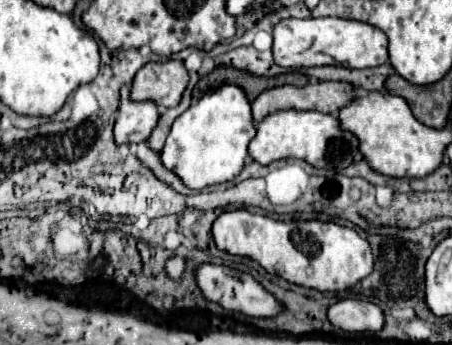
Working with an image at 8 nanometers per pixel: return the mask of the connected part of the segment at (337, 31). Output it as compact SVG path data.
M307 18L281 20L273 28L273 58L283 68L311 68L311 66L347 66L347 68L375 68L387 62L387 36L365 22L343 18Z

